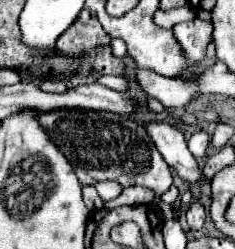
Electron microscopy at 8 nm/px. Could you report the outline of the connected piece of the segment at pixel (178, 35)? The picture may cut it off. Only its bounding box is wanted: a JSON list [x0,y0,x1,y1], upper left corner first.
[172,19,212,75]

